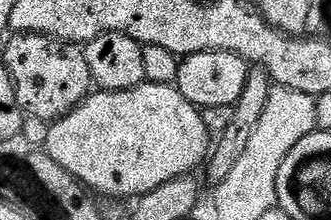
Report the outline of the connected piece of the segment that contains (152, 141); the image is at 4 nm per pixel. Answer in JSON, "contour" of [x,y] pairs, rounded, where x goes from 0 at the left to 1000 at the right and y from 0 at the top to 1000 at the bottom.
{"contour":[[[432,373],[408,405],[384,405],[381,414],[284,409],[211,523],[190,527],[187,541],[175,541],[169,559],[151,573],[133,682],[148,691],[157,723],[178,732],[178,750],[190,750],[190,768],[202,768],[202,786],[224,795],[272,873],[290,877],[296,891],[332,886],[341,905],[390,905],[399,886],[423,895],[456,877],[462,859],[477,859],[495,827],[592,782],[592,759],[601,750],[607,759],[634,700],[637,591],[616,564],[601,491],[577,477],[577,459],[565,459],[565,441],[553,441],[553,423],[541,423],[532,391]]]}

